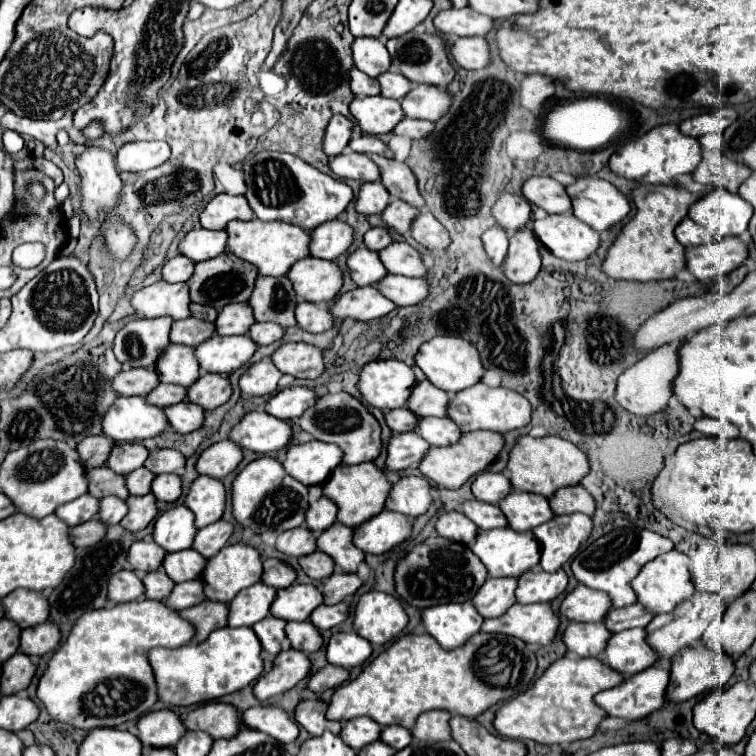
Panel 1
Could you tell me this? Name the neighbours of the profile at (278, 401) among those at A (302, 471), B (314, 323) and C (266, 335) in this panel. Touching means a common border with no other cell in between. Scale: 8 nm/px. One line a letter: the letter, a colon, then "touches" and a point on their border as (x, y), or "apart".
A: apart
B: apart
C: apart

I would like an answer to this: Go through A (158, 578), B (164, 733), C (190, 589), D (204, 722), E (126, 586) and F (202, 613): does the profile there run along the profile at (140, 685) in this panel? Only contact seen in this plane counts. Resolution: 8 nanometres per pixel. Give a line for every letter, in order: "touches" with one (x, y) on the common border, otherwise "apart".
A: touches (152, 599)
B: touches (144, 713)
C: touches (168, 607)
D: apart
E: touches (127, 601)
F: touches (187, 621)

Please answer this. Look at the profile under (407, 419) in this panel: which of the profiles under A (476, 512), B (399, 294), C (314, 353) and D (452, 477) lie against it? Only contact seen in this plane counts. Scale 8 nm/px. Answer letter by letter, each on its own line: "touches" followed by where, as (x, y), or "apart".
A: apart
B: apart
C: apart
D: apart

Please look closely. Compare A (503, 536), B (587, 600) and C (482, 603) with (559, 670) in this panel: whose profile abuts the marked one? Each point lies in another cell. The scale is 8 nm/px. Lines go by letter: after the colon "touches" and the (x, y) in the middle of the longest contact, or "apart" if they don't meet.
A: apart
B: apart
C: apart

